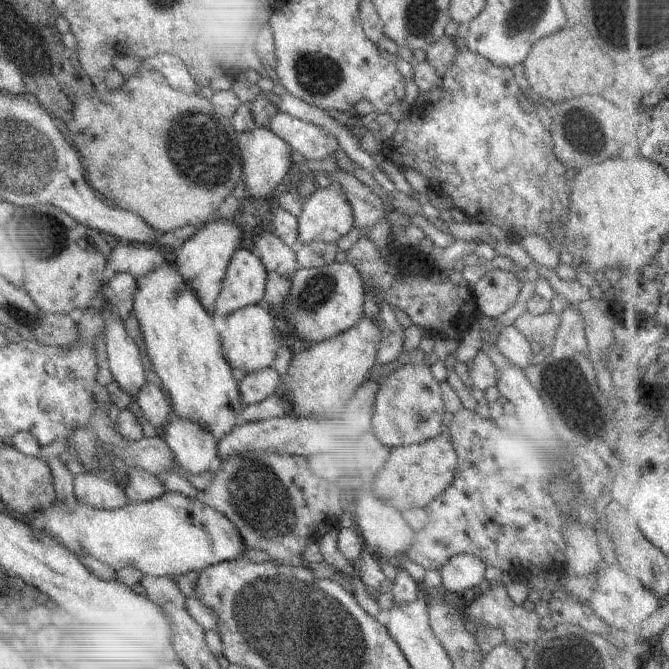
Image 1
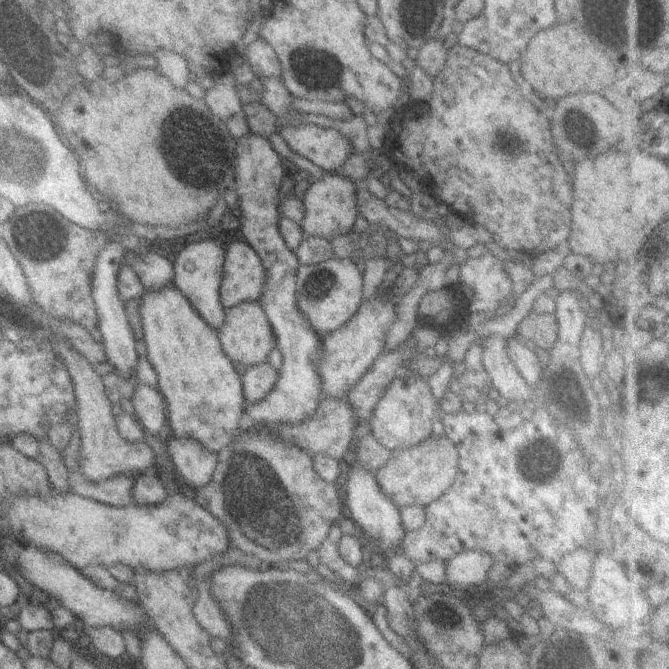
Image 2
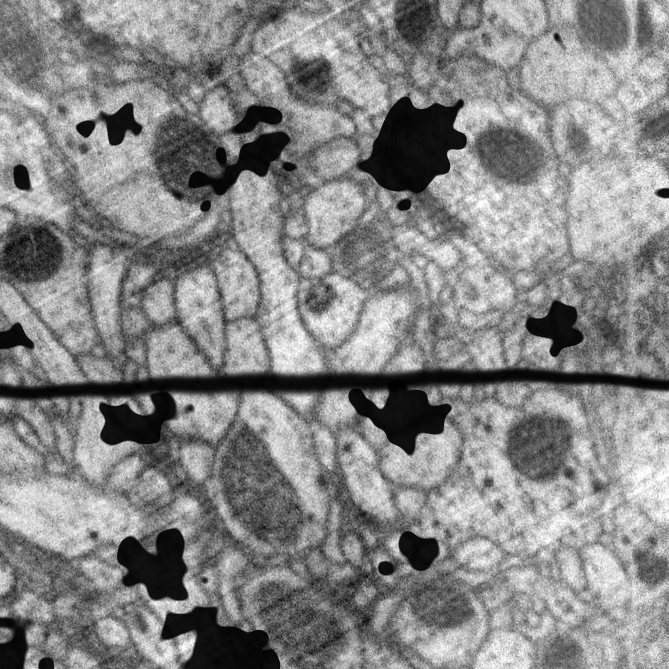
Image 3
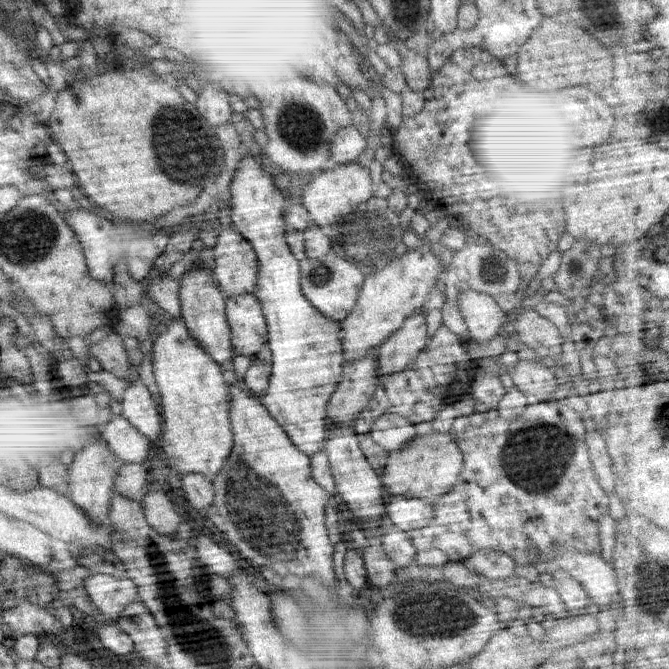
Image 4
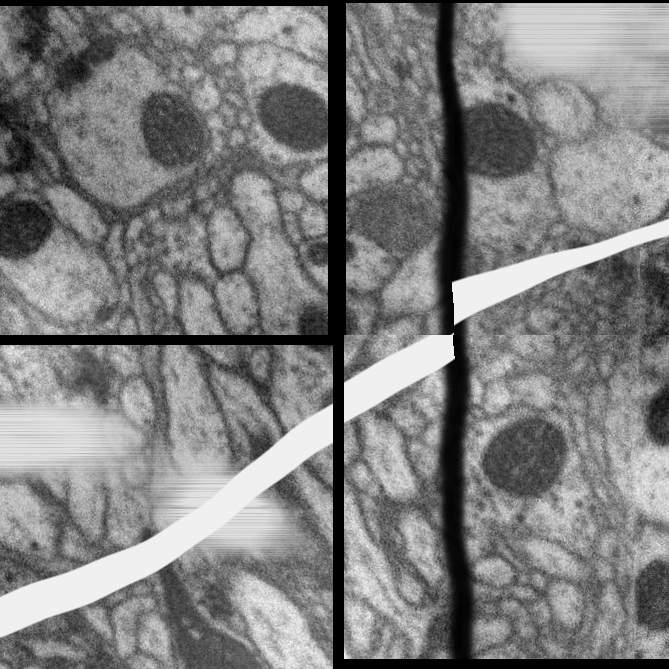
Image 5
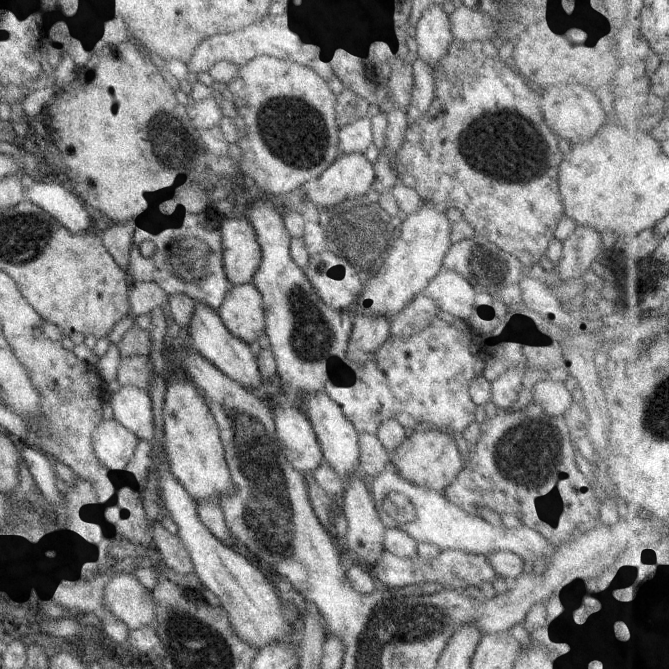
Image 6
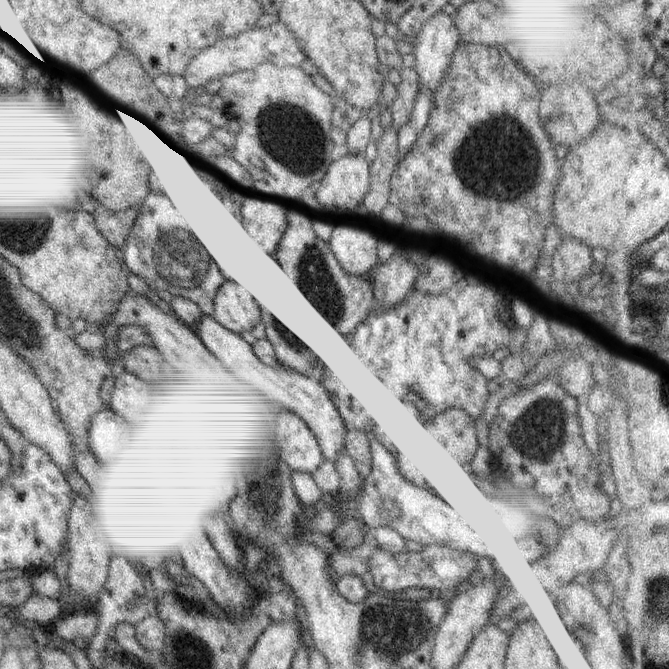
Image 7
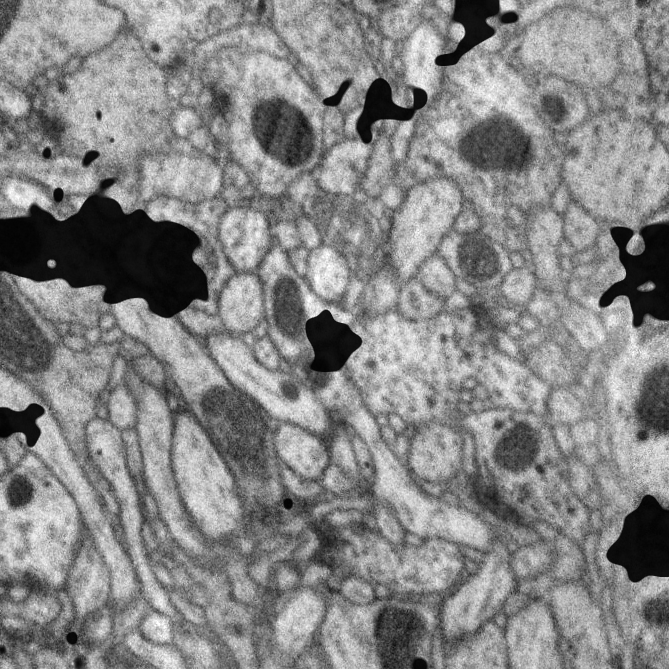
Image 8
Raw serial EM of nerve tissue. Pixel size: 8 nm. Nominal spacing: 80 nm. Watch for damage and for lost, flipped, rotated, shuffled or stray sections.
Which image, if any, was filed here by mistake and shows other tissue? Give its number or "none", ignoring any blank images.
none

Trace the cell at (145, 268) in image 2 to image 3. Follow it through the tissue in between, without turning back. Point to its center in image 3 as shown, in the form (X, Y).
(158, 303)

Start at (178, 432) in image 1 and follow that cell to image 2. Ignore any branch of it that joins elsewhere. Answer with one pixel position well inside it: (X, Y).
(195, 463)

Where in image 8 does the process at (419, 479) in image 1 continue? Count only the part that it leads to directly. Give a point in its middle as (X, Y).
(434, 455)

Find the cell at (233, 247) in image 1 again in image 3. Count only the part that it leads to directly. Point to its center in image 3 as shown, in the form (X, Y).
(198, 307)

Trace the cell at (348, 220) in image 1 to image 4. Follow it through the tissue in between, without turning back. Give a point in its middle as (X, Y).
(328, 196)

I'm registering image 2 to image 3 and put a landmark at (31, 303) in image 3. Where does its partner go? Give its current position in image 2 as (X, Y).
(31, 285)

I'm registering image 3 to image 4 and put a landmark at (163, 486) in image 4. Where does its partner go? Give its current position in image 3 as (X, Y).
(163, 470)

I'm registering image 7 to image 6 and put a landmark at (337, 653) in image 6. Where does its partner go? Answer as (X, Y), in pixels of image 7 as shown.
(327, 658)

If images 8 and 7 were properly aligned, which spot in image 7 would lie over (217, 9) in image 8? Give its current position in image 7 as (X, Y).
(217, 19)

